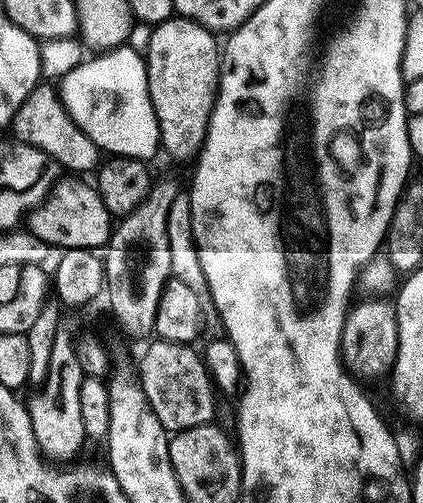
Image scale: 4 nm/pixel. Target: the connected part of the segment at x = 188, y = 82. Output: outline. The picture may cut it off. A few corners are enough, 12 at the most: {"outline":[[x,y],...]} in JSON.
{"outline":[[160,20],[148,93],[163,151],[204,147],[222,48],[192,20]]}

